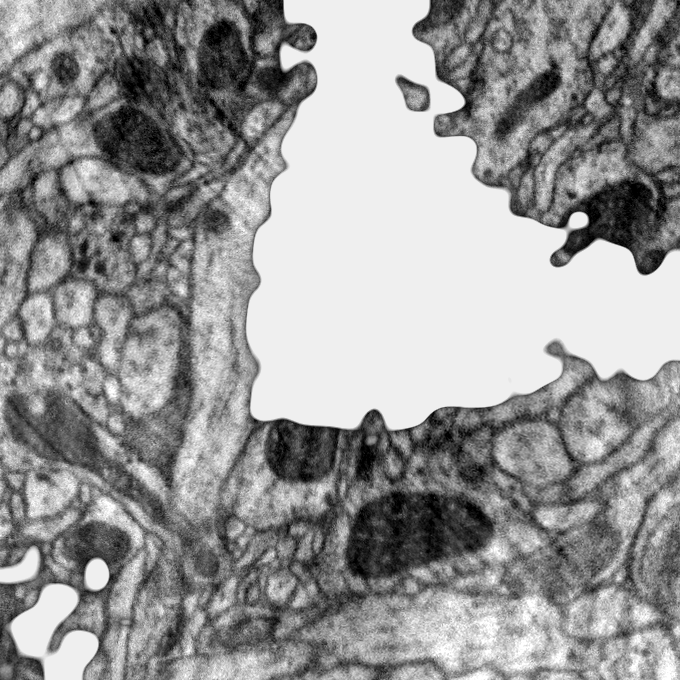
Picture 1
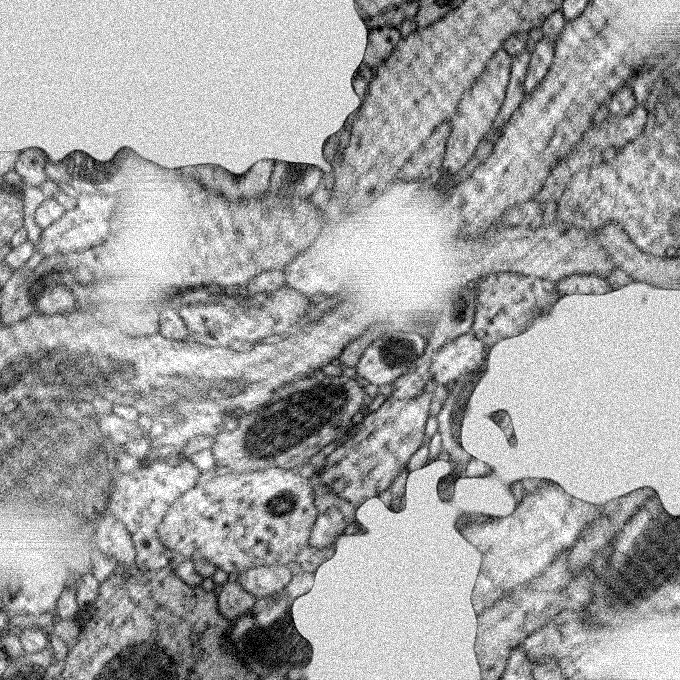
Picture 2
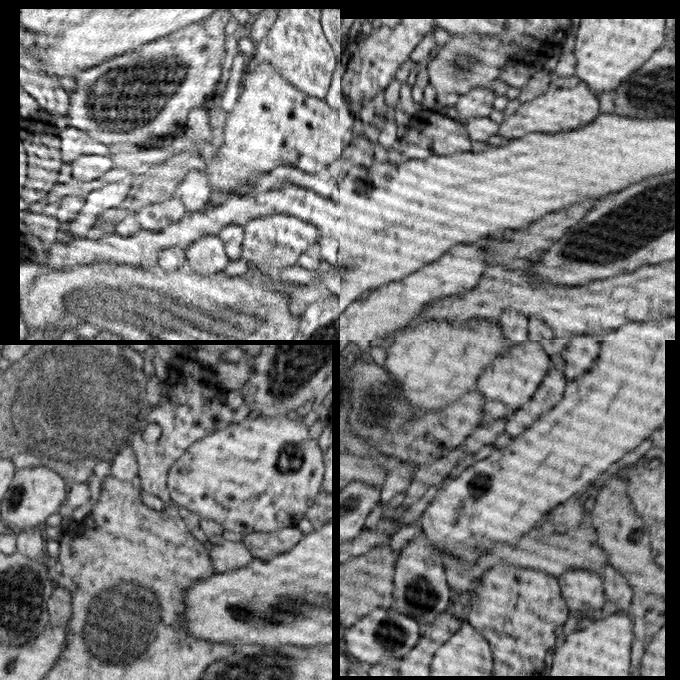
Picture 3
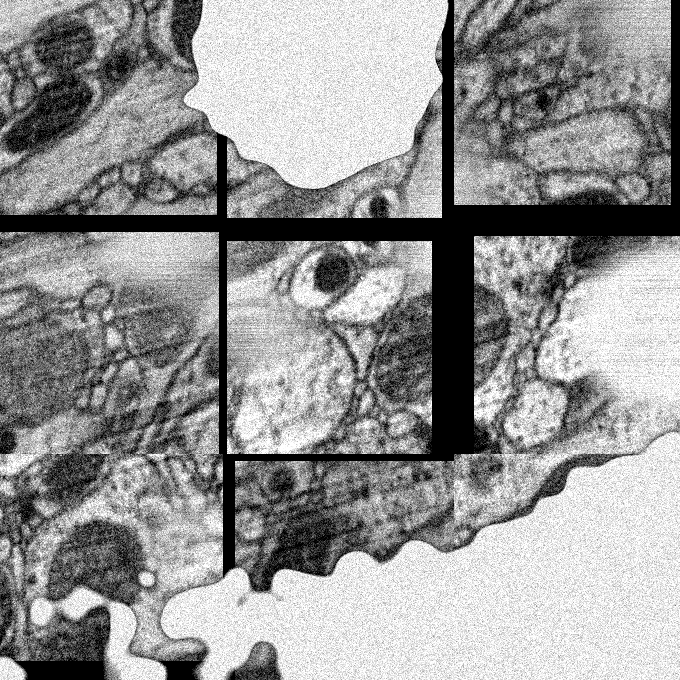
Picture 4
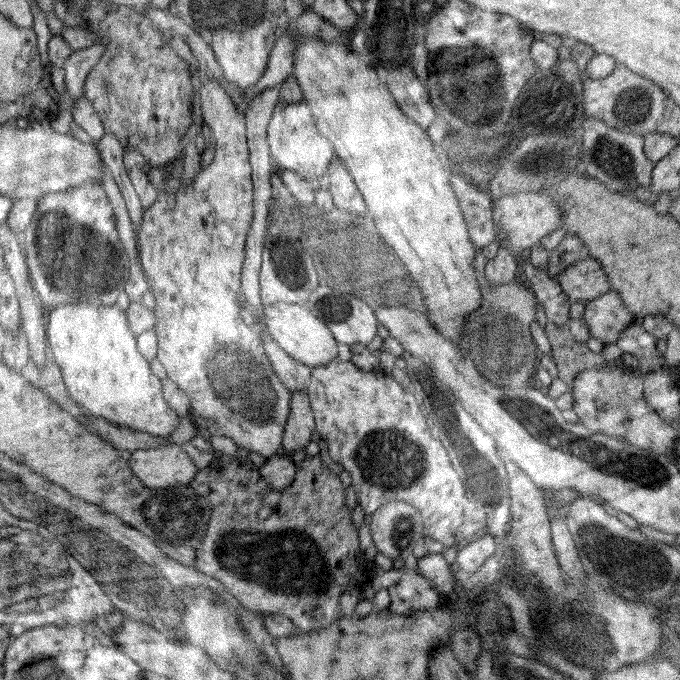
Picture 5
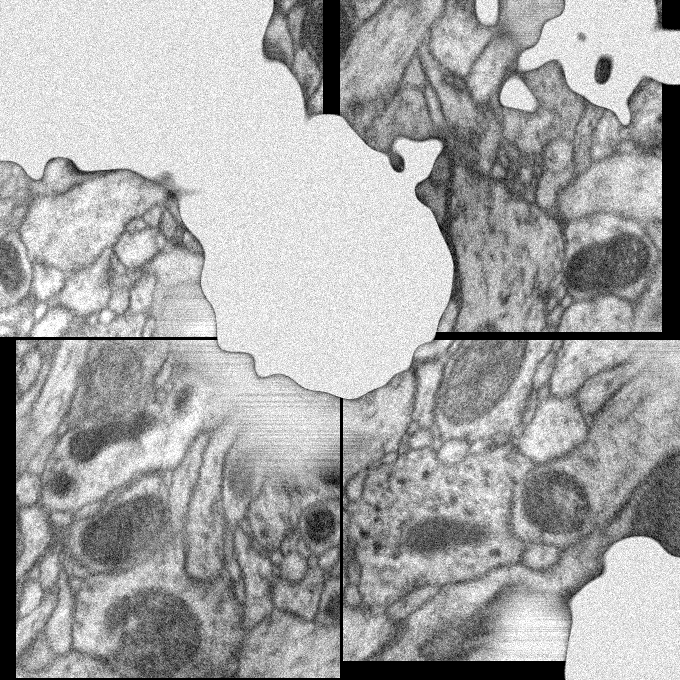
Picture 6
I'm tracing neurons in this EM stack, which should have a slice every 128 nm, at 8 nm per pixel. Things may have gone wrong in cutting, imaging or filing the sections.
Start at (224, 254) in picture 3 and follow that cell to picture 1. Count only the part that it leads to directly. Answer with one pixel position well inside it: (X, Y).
(50, 262)

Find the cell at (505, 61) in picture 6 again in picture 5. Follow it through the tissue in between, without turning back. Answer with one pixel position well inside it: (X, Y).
(190, 251)

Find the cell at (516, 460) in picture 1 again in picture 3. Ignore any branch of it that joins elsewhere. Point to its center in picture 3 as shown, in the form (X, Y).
(571, 105)

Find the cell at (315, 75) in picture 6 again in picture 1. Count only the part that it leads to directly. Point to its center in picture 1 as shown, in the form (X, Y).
(267, 113)

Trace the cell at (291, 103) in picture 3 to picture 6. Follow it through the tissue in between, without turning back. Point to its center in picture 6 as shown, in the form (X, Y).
(64, 232)

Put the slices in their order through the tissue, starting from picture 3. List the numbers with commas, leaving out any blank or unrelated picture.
3, 2, 4, 6, 5, 1

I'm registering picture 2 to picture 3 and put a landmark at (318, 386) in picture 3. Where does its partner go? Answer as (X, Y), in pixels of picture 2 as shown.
(321, 436)

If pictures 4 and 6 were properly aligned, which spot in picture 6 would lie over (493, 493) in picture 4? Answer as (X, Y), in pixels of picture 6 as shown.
(572, 522)

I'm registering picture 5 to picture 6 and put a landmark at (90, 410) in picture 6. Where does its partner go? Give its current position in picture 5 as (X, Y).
(641, 442)

